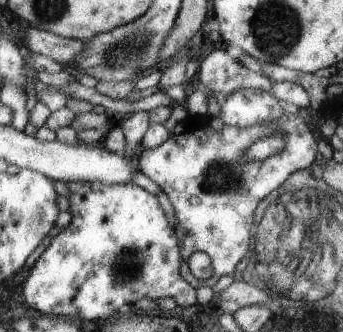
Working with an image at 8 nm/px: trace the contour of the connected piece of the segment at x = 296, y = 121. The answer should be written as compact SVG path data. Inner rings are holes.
M284 113L278 120L270 124L256 124L246 129L231 129L219 118L204 115L188 116L170 131L170 138L158 148L145 149L139 155L137 169L160 186L162 192L168 196L175 212L175 224L178 226L178 244L181 246L181 275L195 289L202 286L216 288L222 276L233 276L236 264L248 254L252 244L252 222L254 208L260 206L269 193L276 191L295 172L308 170L316 160L316 140L310 132L310 127L297 113ZM276 130L286 136L284 148L278 154L272 154L265 160L248 160L246 151L254 142L262 137L268 137ZM194 252L206 252L212 261L214 274L208 279L197 279L190 273L188 259Z

